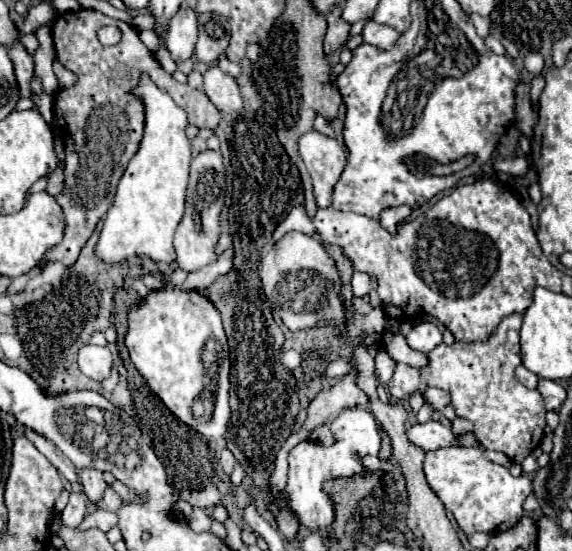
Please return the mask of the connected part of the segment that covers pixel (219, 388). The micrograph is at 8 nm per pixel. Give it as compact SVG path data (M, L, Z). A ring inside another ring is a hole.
M159 289L143 297L127 313L127 335L125 347L137 371L147 381L149 389L165 403L165 407L185 425L201 433L203 437L223 437L227 423L231 419L229 409L229 345L221 325L221 315L217 307L199 291L181 289Z

